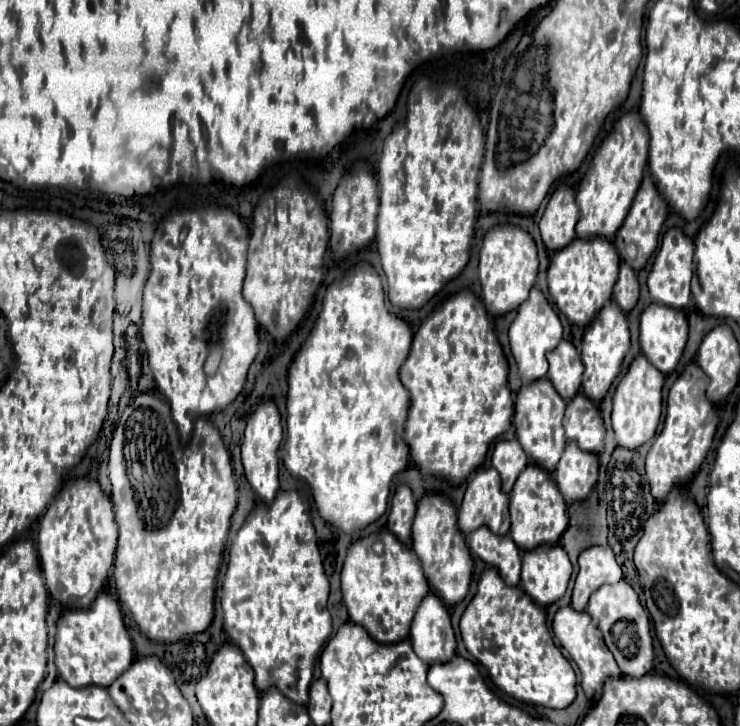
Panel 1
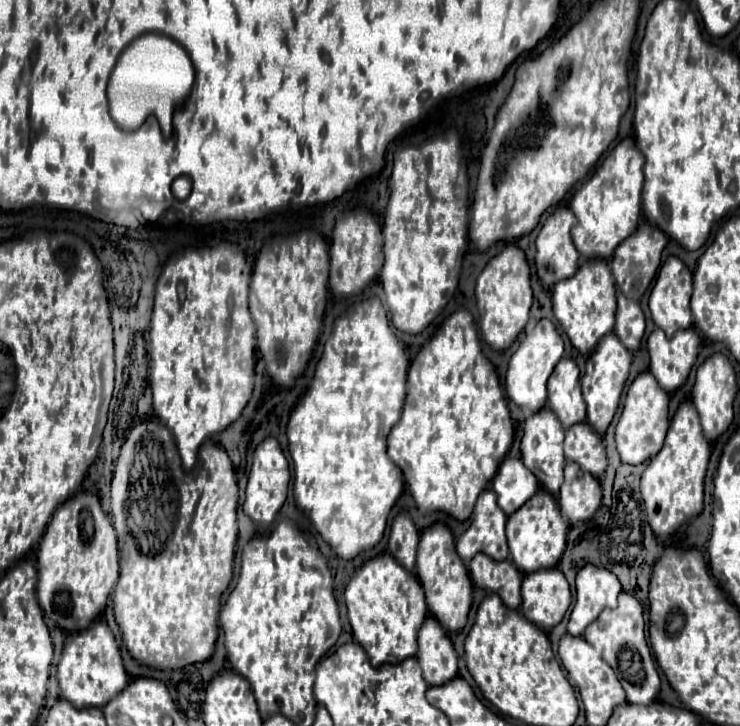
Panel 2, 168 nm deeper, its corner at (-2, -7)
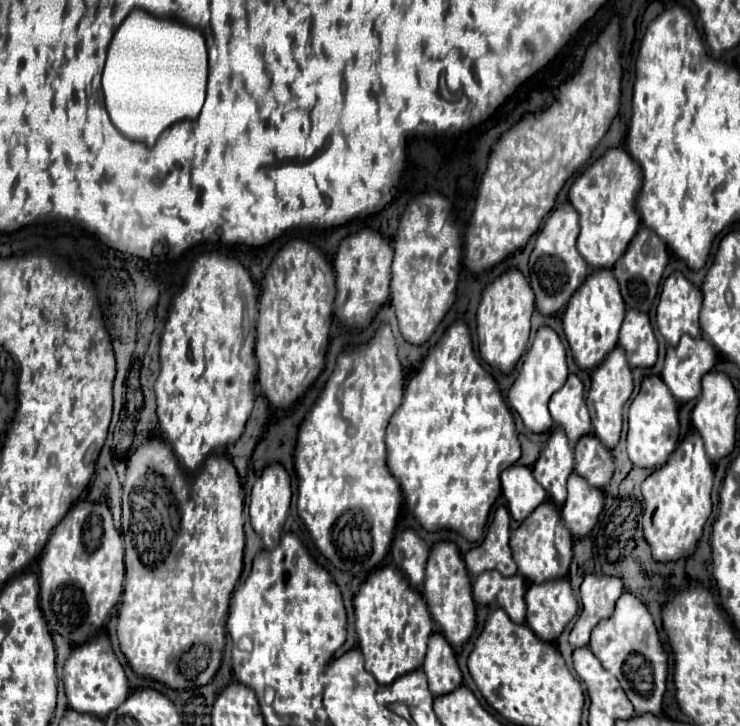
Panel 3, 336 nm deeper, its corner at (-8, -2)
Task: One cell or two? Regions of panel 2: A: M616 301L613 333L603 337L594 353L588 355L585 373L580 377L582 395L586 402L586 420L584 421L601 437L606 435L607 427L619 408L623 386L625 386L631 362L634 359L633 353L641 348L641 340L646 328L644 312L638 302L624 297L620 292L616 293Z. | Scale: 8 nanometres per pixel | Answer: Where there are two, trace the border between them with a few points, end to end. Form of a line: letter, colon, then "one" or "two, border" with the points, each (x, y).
A: two, border (613, 332), (622, 343), (632, 353)

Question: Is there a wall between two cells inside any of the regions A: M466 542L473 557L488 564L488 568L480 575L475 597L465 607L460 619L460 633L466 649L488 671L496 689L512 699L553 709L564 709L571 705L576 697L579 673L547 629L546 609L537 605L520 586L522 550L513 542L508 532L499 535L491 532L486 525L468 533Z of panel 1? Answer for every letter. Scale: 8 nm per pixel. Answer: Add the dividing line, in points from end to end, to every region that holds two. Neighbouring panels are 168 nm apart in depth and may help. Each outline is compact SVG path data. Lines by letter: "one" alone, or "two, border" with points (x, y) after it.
A: two, border (488, 566), (494, 566), (498, 574), (508, 584), (519, 586)

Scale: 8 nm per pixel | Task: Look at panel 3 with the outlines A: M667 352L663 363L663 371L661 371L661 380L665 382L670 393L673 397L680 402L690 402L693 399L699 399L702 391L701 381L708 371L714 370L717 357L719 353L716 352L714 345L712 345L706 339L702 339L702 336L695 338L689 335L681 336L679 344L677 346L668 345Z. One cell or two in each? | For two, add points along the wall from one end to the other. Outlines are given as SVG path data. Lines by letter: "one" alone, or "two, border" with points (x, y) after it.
A: one

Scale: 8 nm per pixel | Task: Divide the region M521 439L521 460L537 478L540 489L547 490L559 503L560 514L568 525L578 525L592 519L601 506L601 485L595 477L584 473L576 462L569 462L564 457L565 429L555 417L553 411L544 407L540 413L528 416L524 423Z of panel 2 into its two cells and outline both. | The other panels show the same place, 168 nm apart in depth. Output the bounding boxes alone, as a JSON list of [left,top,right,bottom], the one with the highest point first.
[[521,407,566,497],[560,461,601,525]]

